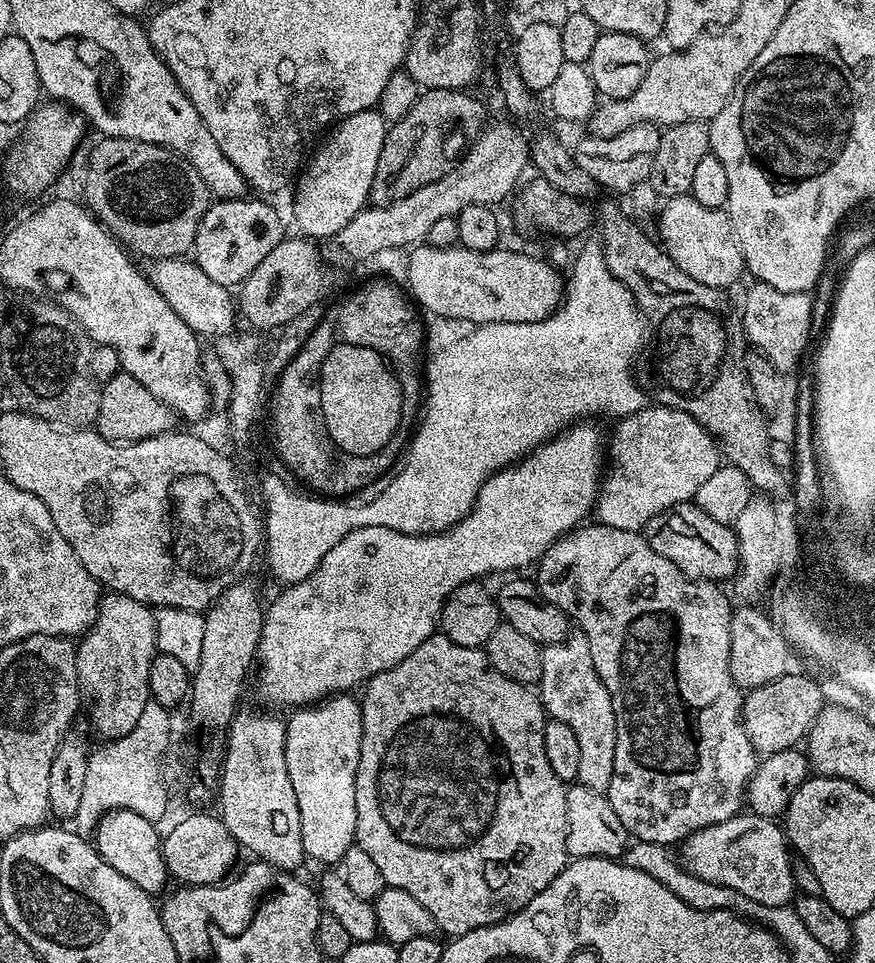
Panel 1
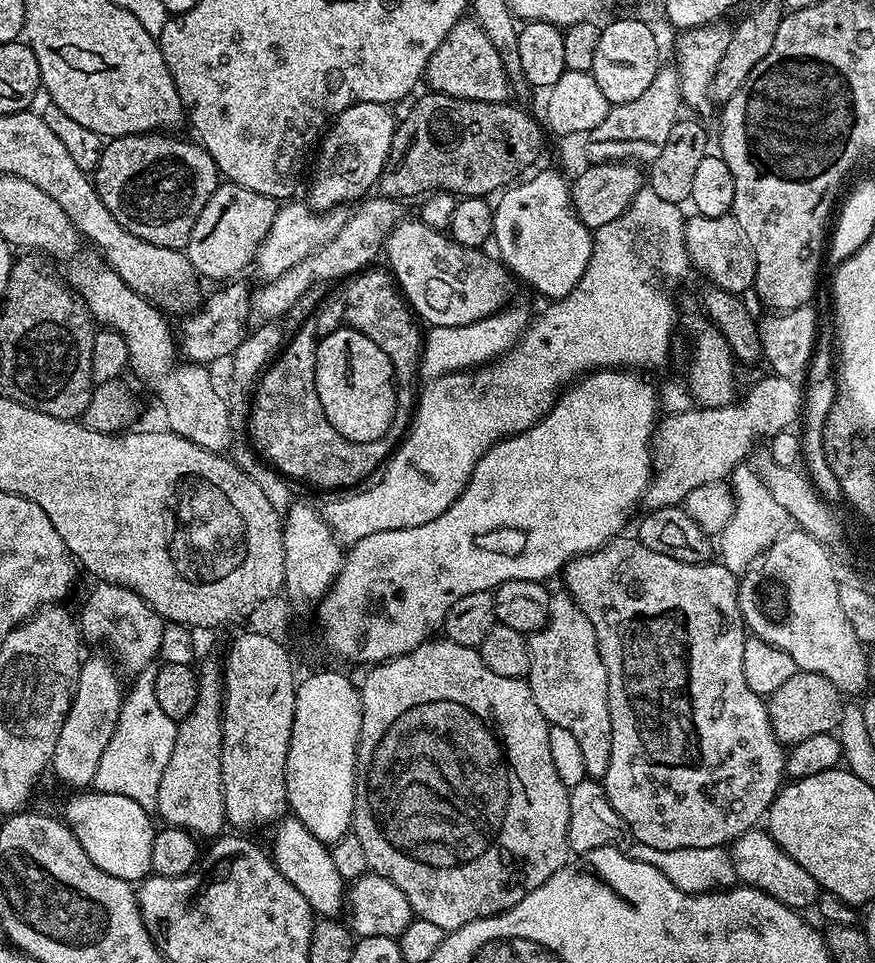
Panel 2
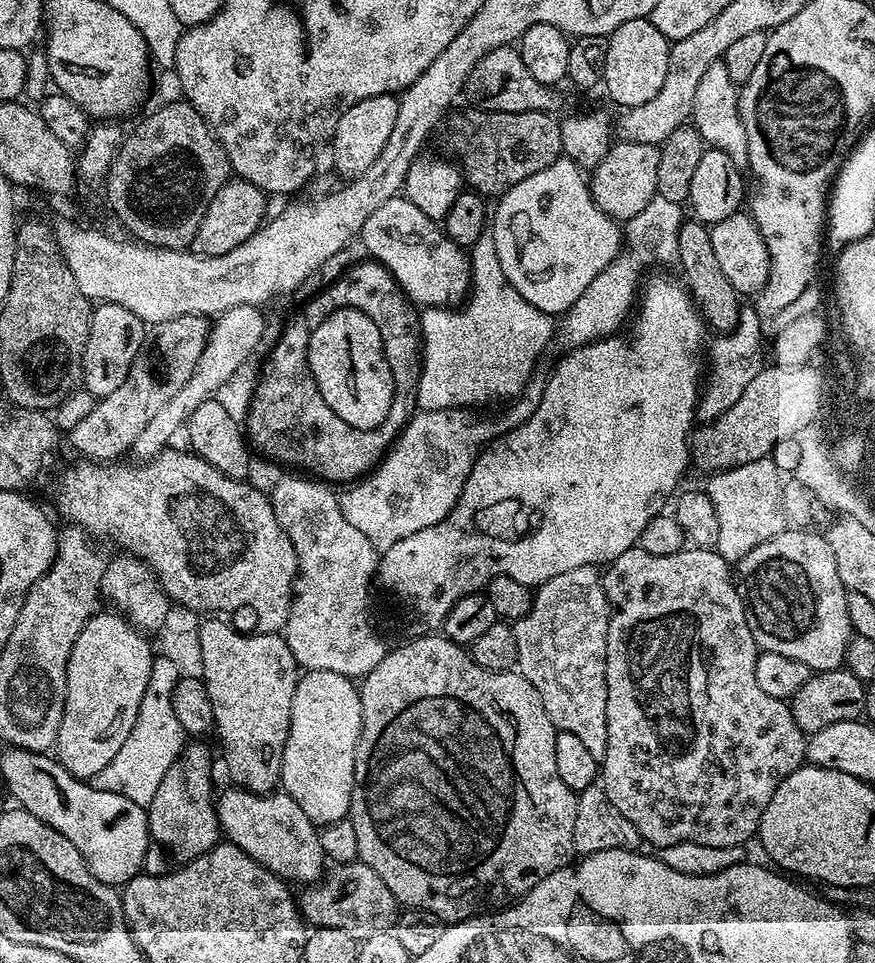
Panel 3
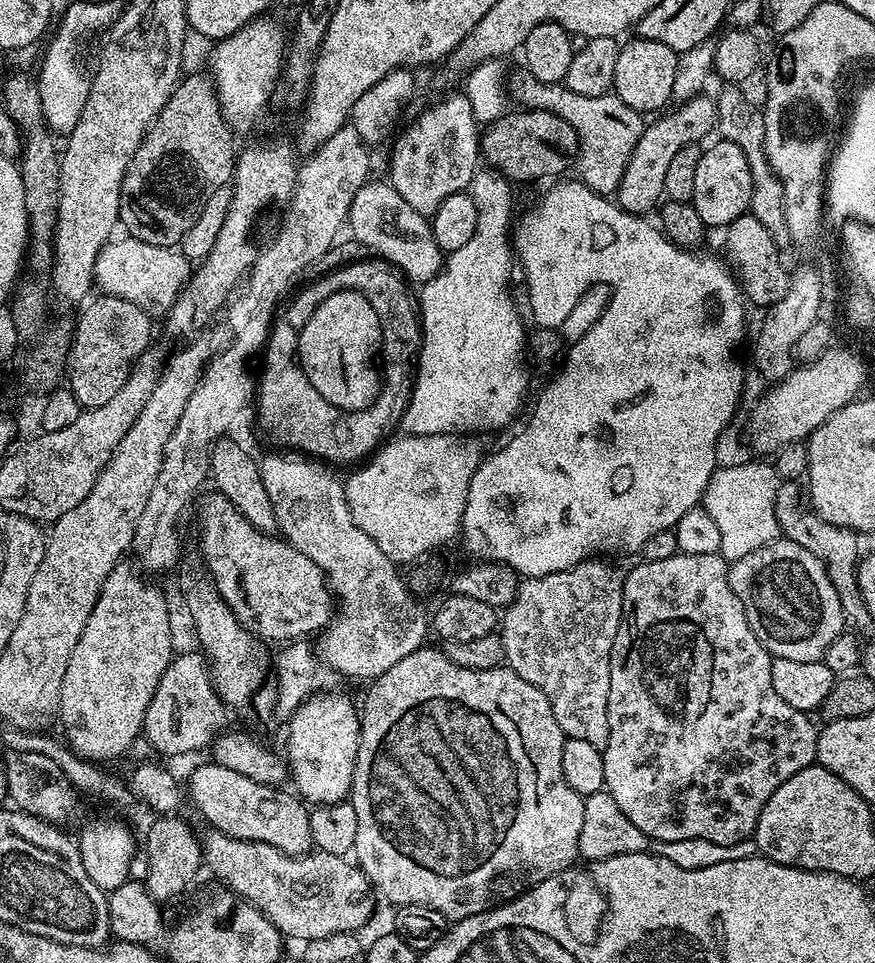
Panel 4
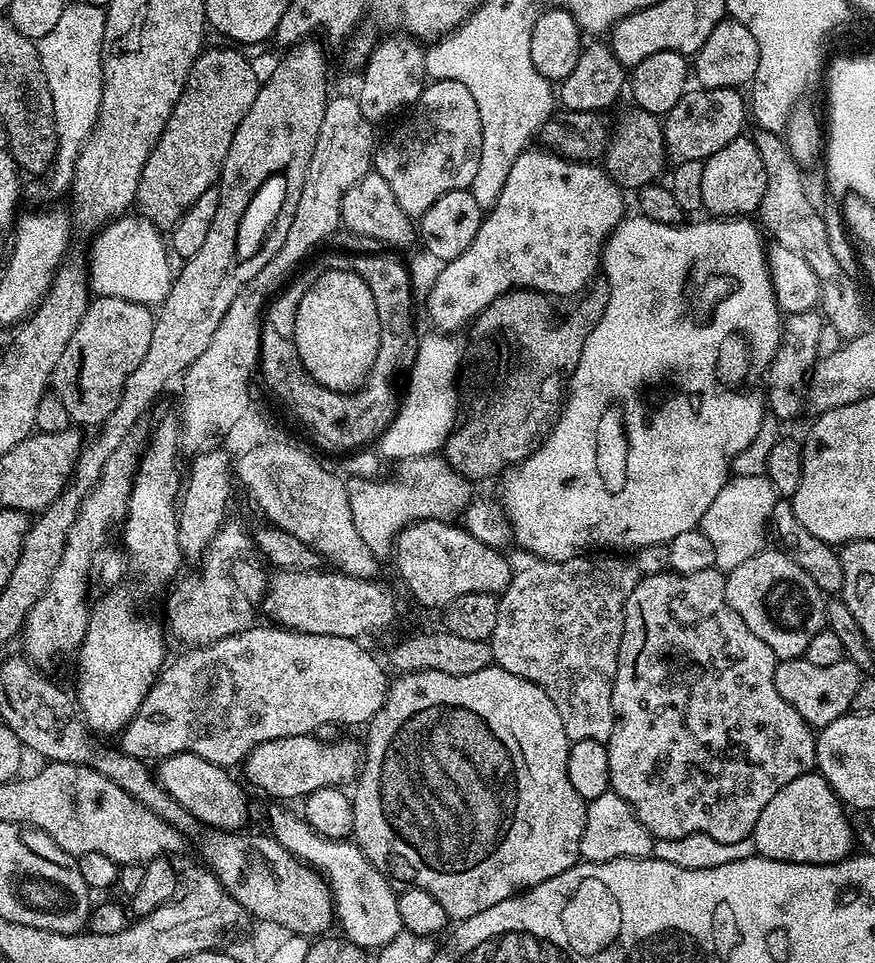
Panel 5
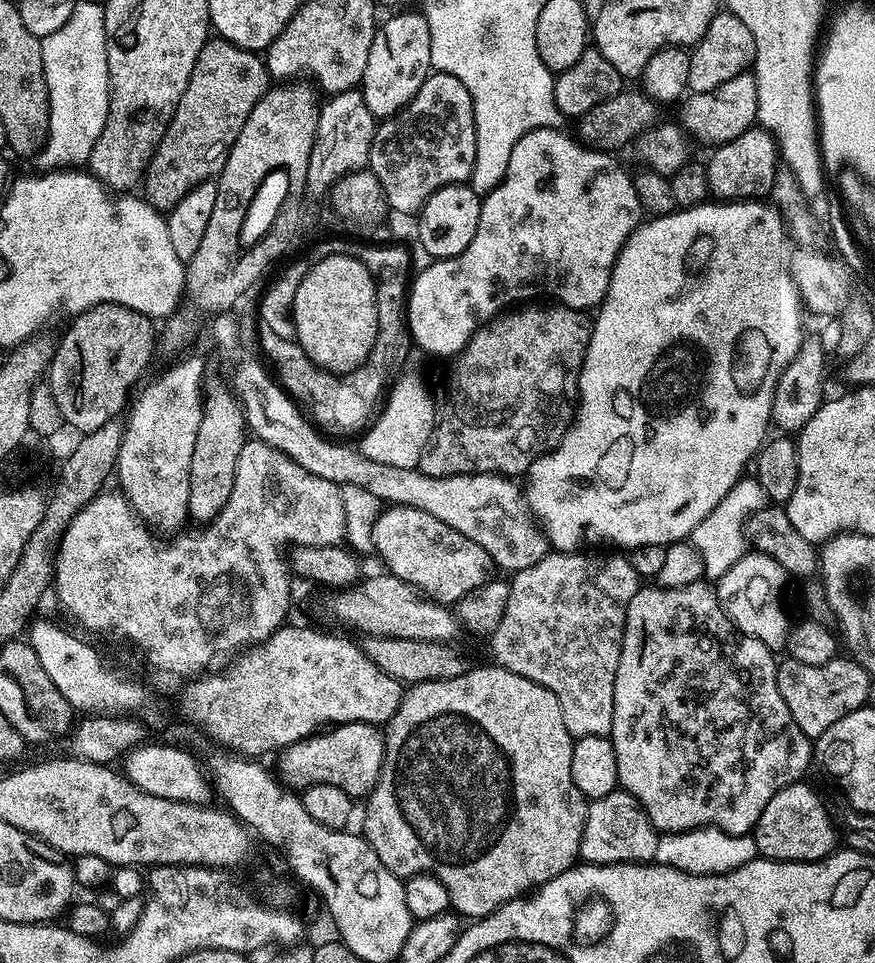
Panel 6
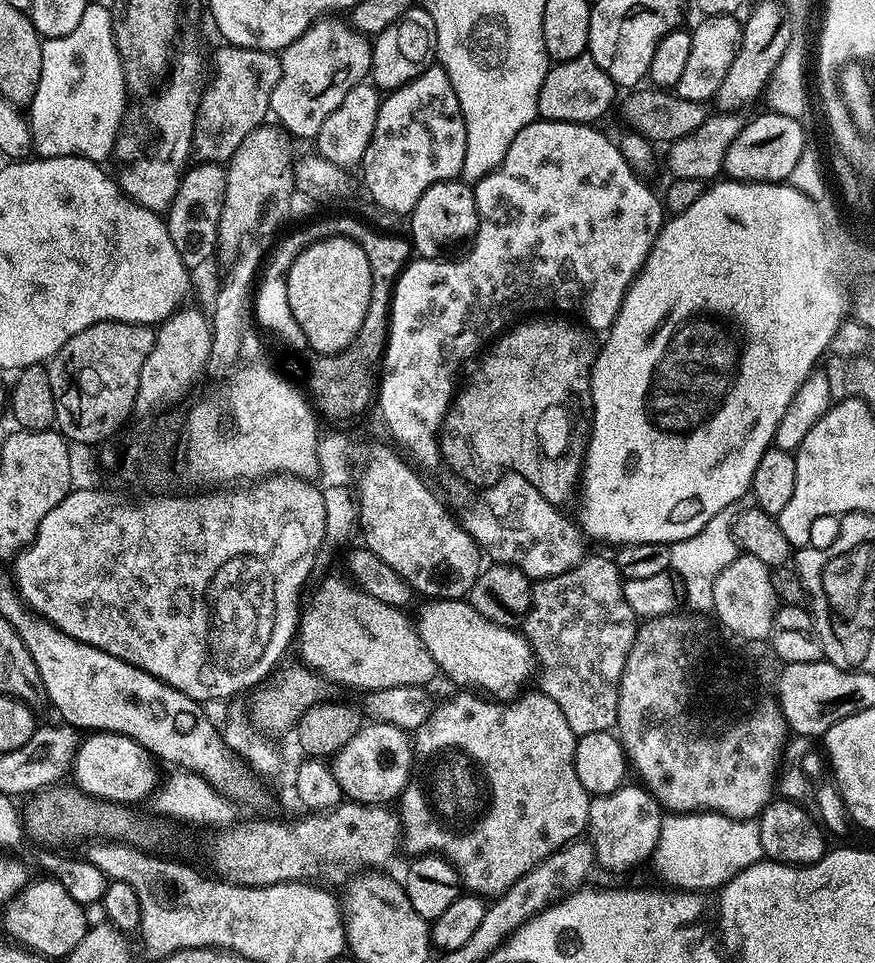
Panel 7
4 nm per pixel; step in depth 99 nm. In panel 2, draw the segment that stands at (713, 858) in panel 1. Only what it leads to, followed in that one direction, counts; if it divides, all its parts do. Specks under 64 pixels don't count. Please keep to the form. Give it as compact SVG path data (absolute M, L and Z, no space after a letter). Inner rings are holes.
M753 830L742 834L730 845L730 855L736 868L736 875L749 888L757 888L763 892L769 892L778 902L782 902L787 908L797 910L810 909L817 903L822 891L819 884L810 878L807 870L802 870L790 854L786 854L774 842L772 835L766 830Z

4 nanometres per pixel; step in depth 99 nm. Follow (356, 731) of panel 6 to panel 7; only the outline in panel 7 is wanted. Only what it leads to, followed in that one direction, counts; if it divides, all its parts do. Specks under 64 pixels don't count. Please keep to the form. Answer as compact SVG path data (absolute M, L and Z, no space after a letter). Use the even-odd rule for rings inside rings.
M371 721L361 725L358 733L336 752L330 767L349 801L382 806L395 801L403 792L413 764L412 742L404 729L393 724Z

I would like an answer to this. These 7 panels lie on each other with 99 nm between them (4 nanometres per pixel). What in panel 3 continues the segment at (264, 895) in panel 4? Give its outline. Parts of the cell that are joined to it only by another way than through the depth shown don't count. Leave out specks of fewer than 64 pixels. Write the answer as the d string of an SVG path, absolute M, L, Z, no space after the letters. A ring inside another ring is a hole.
M359 862L335 865L323 879L301 892L304 893L298 896L300 915L309 925L346 930L357 942L370 938L370 934L389 931L398 919L398 905L386 882L370 866Z

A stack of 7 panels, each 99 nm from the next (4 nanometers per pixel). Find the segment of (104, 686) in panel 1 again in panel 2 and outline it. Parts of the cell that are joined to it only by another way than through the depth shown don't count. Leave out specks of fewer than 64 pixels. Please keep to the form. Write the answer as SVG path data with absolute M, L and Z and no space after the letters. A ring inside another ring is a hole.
M96 582L93 585L84 600L84 609L78 612L81 633L87 639L89 636L92 640L108 640L115 663L125 673L140 672L160 655L162 634L166 627L164 617L158 615L137 592L121 584Z

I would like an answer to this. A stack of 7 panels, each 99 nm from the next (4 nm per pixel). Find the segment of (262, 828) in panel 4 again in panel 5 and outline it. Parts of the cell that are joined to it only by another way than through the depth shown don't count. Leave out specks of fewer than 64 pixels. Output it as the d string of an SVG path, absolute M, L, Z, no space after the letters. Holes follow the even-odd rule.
M189 752L168 756L158 764L160 785L201 824L226 832L243 829L243 824L248 820L245 785L239 779L236 781L232 774L229 769L219 768L214 762L206 762L206 758L198 758Z

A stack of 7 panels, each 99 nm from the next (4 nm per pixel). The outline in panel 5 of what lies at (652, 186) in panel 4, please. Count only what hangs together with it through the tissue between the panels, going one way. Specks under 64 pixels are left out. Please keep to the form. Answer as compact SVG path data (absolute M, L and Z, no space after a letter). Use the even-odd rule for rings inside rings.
M700 88L685 91L683 98L663 117L666 156L673 165L687 160L707 160L718 154L726 142L734 142L745 131L746 100L734 88Z

